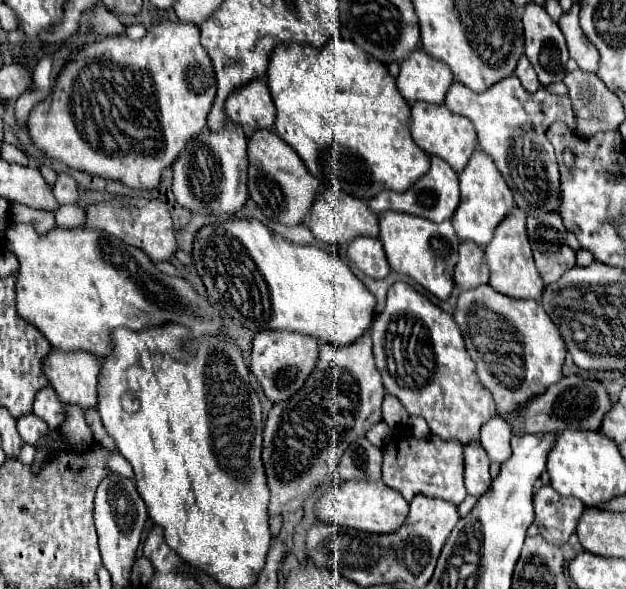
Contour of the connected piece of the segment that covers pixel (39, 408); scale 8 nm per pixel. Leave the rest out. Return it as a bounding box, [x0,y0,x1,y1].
[34,386,62,428]

